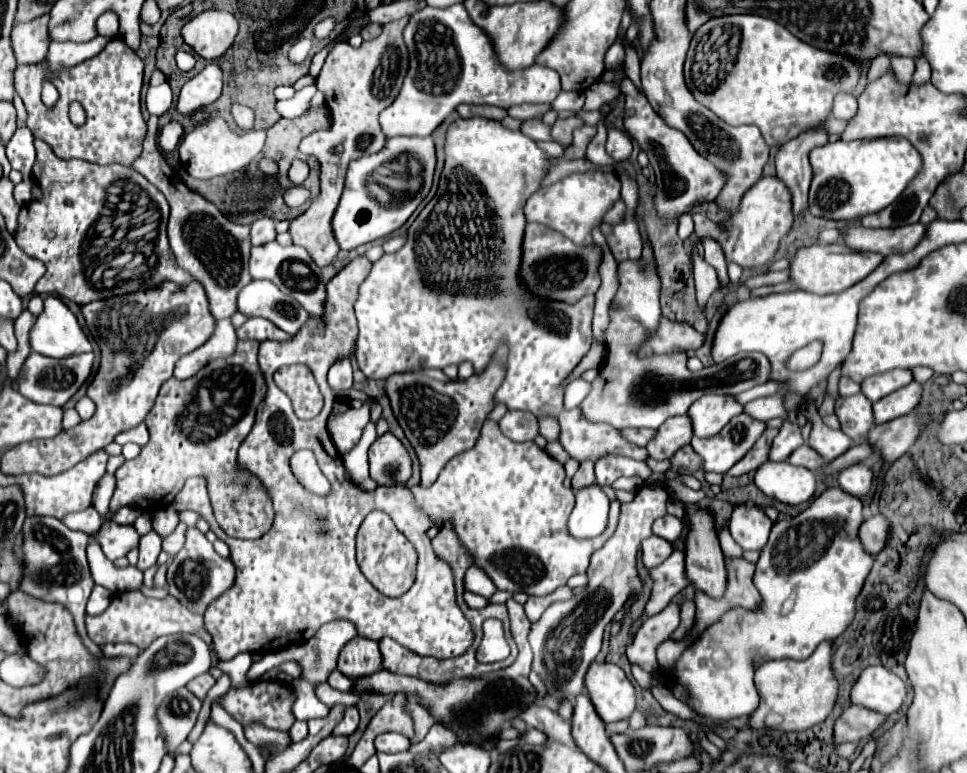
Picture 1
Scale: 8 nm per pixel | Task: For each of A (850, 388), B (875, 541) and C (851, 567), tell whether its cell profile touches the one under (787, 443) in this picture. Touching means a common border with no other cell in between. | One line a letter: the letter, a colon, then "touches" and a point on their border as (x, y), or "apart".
A: apart
B: apart
C: apart

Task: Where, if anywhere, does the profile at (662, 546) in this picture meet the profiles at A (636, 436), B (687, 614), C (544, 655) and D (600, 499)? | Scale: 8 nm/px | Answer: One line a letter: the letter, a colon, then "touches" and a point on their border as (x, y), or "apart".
A: apart
B: apart
C: touches (644, 539)
D: apart

